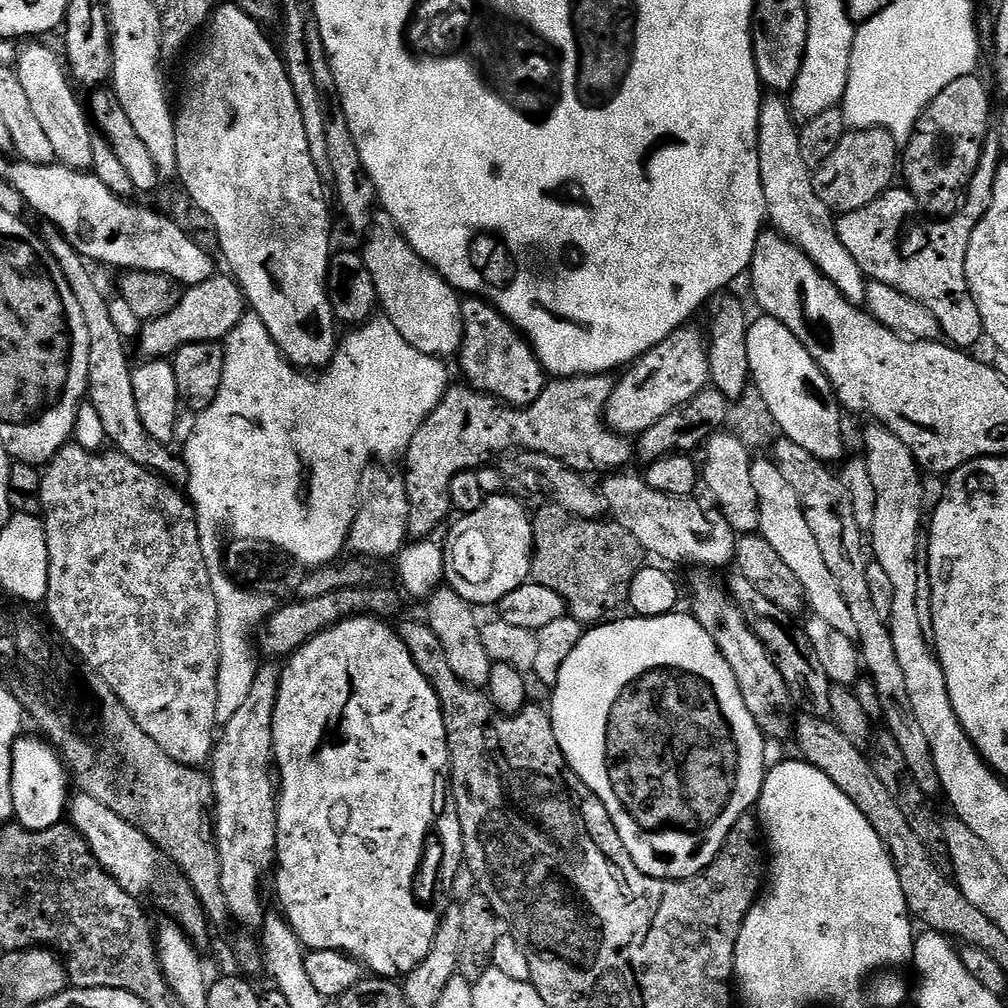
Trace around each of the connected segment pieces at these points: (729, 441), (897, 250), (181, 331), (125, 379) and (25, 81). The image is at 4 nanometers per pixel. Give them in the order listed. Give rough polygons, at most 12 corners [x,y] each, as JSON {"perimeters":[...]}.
{"perimeters":[[[728,431],[702,445],[702,484],[738,534],[754,528],[750,449]],[[997,167],[924,224],[904,190],[835,221],[867,279],[926,306],[947,343],[982,340],[964,249]],[[231,275],[191,285],[140,329],[141,357],[223,342],[246,315]],[[49,223],[42,239],[90,334],[87,403],[107,443],[172,482],[188,479],[138,418],[133,361],[89,261]],[[25,43],[14,67],[65,168],[91,169],[93,127],[65,61]]]}

